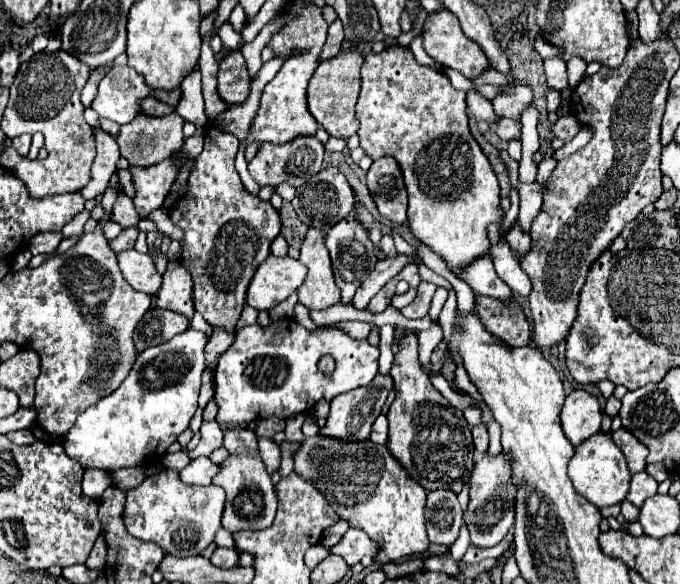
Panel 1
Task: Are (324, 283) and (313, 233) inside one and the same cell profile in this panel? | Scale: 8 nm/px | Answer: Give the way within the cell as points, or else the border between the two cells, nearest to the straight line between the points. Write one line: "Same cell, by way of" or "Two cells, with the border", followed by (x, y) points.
Same cell, by way of (319, 245)

